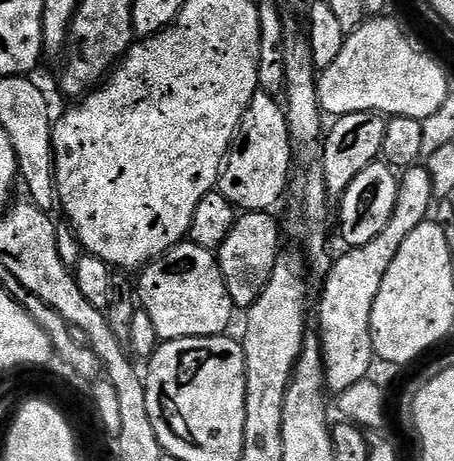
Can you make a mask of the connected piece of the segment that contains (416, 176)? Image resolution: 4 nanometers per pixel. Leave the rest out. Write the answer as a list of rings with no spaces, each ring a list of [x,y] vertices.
[[[427,165],[407,167],[399,175],[399,180],[398,204],[394,204],[394,216],[390,216],[390,224],[386,224],[386,228],[382,228],[382,232],[378,232],[370,244],[345,249],[345,254],[333,261],[322,280],[324,291],[320,294],[318,337],[320,350],[324,353],[324,380],[329,391],[341,392],[369,377],[368,369],[374,363],[370,316],[374,312],[378,288],[382,288],[382,276],[386,276],[386,268],[394,264],[394,256],[398,256],[402,240],[406,240],[406,236],[410,236],[418,224],[430,218],[428,209],[434,203],[434,195]]]

